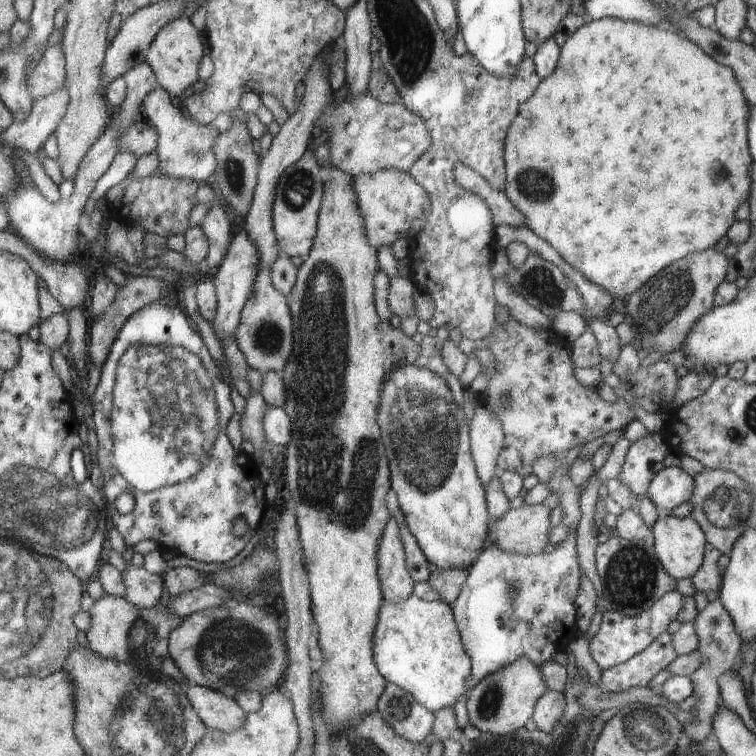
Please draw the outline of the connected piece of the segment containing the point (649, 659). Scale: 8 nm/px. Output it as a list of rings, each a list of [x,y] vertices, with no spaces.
[[[664,632],[648,648],[638,652],[600,676],[600,688],[606,692],[622,692],[634,686],[648,686],[650,680],[676,660],[673,636]]]

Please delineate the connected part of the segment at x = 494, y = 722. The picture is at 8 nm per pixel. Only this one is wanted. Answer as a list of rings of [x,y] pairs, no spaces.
[[[528,658],[514,660],[512,664],[502,666],[502,670],[492,672],[484,680],[480,680],[467,695],[464,705],[469,716],[469,722],[478,730],[488,735],[513,735],[516,730],[524,729],[526,722],[532,716],[534,704],[542,694],[547,692],[542,680],[539,666],[534,666]]]

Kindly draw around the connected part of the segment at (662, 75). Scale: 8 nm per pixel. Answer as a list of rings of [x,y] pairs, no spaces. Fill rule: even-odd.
[[[609,17],[592,20],[592,22],[580,26],[566,40],[566,43],[560,47],[556,70],[547,76],[546,80],[541,80],[541,84],[536,88],[534,96],[530,96],[530,100],[520,104],[518,116],[510,124],[509,135],[506,136],[505,166],[508,183],[504,192],[506,197],[526,216],[528,229],[548,242],[560,254],[562,260],[566,264],[570,264],[574,270],[578,270],[586,280],[608,290],[612,296],[620,298],[620,301],[623,302],[634,295],[638,288],[645,286],[648,278],[652,278],[656,272],[660,272],[668,264],[688,256],[690,252],[709,250],[726,232],[729,232],[734,224],[736,208],[741,205],[740,202],[749,201],[748,190],[753,187],[753,181],[750,178],[753,158],[750,158],[751,152],[748,152],[746,118],[748,118],[746,100],[742,96],[740,86],[734,80],[732,70],[716,64],[696,44],[692,44],[689,38],[684,38],[676,31],[666,32],[662,28],[646,26],[646,24],[636,21],[630,22]],[[648,56],[650,56],[650,64],[656,70],[648,72]],[[666,78],[670,78],[670,80],[678,78],[676,92],[674,92],[676,96],[672,92],[666,94]],[[720,92],[724,94],[724,98],[730,106],[730,114],[726,114],[726,118],[722,118],[722,120],[718,120],[718,116],[716,116],[716,98]],[[716,126],[720,126],[722,136],[716,136]]]

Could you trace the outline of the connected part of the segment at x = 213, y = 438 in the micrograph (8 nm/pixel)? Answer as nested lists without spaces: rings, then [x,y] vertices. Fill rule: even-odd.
[[[153,303],[144,306],[139,312],[126,320],[123,330],[111,346],[112,350],[106,356],[106,362],[104,362],[102,372],[100,372],[100,382],[94,390],[94,398],[89,401],[94,406],[93,420],[96,438],[98,438],[96,442],[98,442],[99,454],[96,454],[96,460],[98,460],[104,477],[103,494],[108,506],[106,512],[109,513],[109,523],[112,524],[112,528],[118,530],[118,534],[128,545],[134,547],[141,540],[156,540],[156,542],[160,542],[160,545],[163,545],[169,554],[186,555],[198,560],[198,562],[207,562],[208,564],[226,564],[226,562],[233,561],[235,557],[244,554],[258,540],[257,538],[262,536],[260,526],[263,514],[267,510],[267,500],[264,492],[266,484],[260,478],[259,466],[253,456],[246,455],[243,452],[238,453],[230,442],[226,428],[235,412],[231,400],[232,386],[225,383],[220,367],[210,356],[210,352],[200,334],[190,326],[189,319],[189,316],[182,310]],[[127,491],[132,491],[135,494],[136,504],[132,508],[132,512],[121,515],[116,509],[114,501],[121,493]],[[240,518],[248,522],[249,528],[240,538],[235,538],[231,530],[234,522]]]

